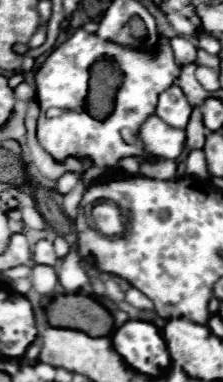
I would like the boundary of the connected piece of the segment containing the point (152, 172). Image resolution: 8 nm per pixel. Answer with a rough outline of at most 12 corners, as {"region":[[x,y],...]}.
{"region":[[177,162],[143,164],[141,174],[155,180],[175,180]]}

